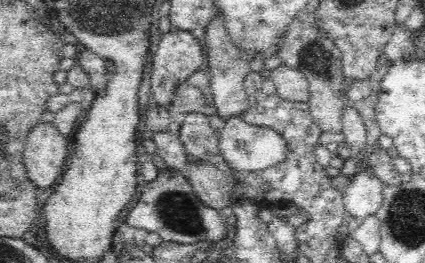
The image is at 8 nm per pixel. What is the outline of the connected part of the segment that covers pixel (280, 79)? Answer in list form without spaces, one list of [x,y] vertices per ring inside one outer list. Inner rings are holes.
[[[283,64],[270,66],[270,77],[277,87],[277,95],[289,102],[308,104],[311,98],[308,80],[295,68]]]

